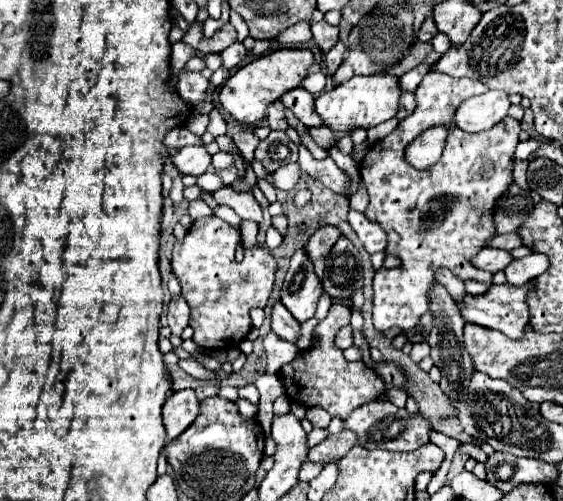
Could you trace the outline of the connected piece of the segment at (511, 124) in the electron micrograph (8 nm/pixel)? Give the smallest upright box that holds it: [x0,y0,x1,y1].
[359,71,519,331]

